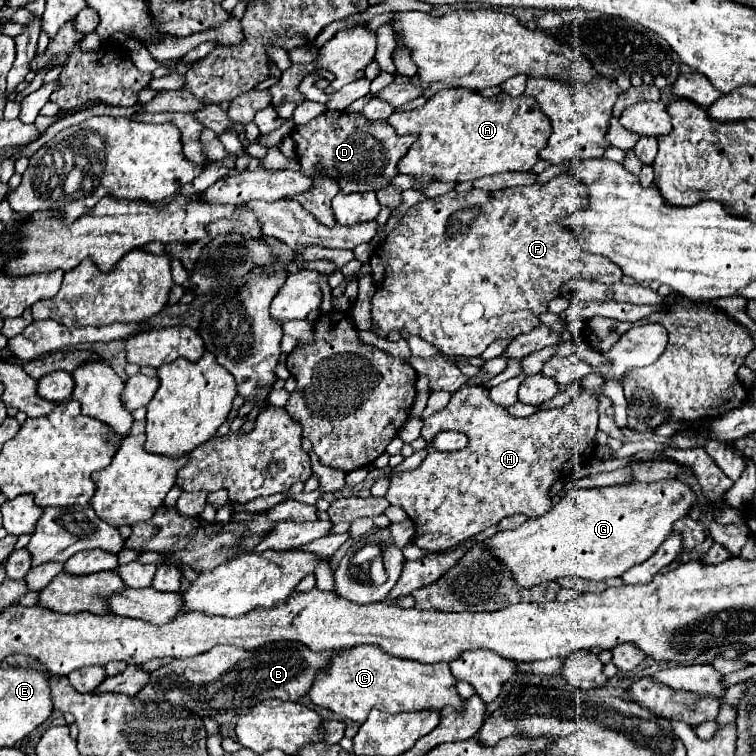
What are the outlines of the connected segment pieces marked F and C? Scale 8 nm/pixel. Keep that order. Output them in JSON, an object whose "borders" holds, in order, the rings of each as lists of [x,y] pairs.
{"borders":[[[[560,173],[546,183],[518,185],[494,193],[480,189],[458,193],[452,189],[446,195],[412,205],[398,229],[380,243],[370,259],[376,287],[370,299],[374,335],[388,337],[390,331],[406,329],[410,335],[418,335],[434,345],[440,353],[478,357],[492,341],[536,329],[540,325],[538,317],[548,311],[548,301],[562,293],[562,285],[568,279],[622,281],[622,271],[610,259],[580,251],[572,231],[560,227],[560,219],[578,211],[584,203],[588,203],[584,185],[576,183],[572,173]]],[[[360,645],[340,653],[334,653],[328,659],[328,665],[316,671],[314,683],[306,693],[316,707],[328,709],[342,719],[350,719],[354,723],[364,723],[370,709],[380,711],[420,711],[420,709],[444,709],[452,705],[454,709],[462,709],[462,697],[454,689],[456,679],[450,673],[448,663],[416,663],[410,659],[396,659],[380,647]]]]}

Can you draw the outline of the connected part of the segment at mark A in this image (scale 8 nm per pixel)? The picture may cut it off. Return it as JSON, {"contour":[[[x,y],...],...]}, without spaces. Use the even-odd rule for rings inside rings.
{"contour":[[[460,87],[438,91],[418,109],[392,113],[388,117],[388,123],[396,129],[398,135],[418,135],[418,141],[412,143],[408,155],[398,163],[398,173],[414,177],[418,191],[422,191],[432,181],[462,183],[504,171],[530,171],[538,163],[538,153],[546,147],[546,141],[550,137],[550,119],[540,111],[536,99],[528,95],[510,97],[506,93],[482,97],[478,91],[468,91]]]}

